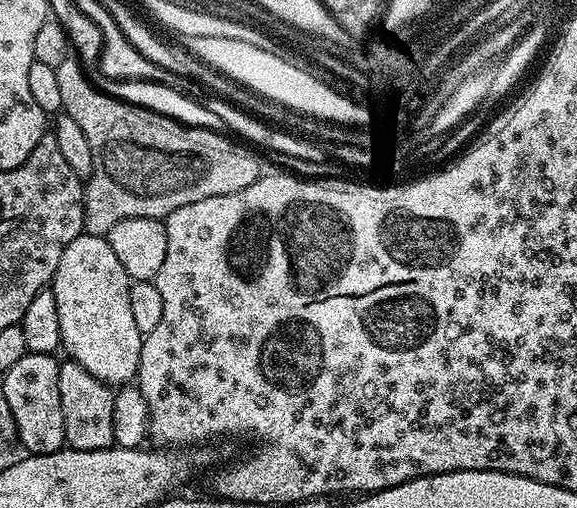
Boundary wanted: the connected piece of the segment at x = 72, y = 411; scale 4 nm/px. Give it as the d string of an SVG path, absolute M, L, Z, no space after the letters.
M71 361L60 364L58 373L58 397L62 397L62 421L64 422L64 442L74 451L106 449L115 444L114 437L114 391L98 377L86 373L82 365Z

